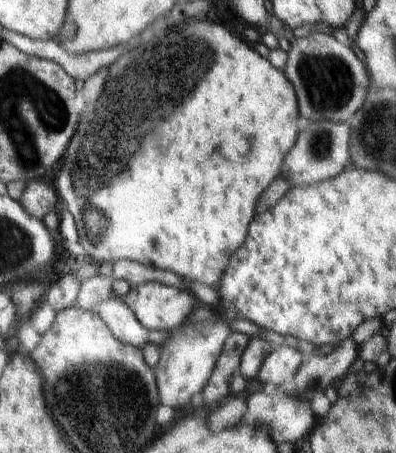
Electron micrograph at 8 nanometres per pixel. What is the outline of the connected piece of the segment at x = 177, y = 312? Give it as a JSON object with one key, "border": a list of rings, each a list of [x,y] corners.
{"border":[[[157,282],[131,286],[122,300],[144,328],[168,332],[180,328],[199,305],[193,293]]]}

